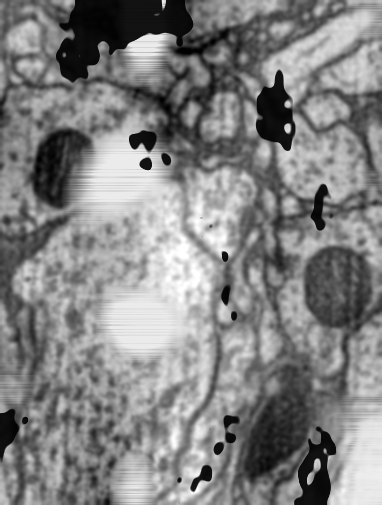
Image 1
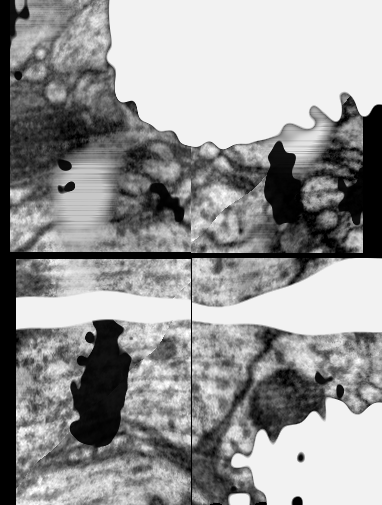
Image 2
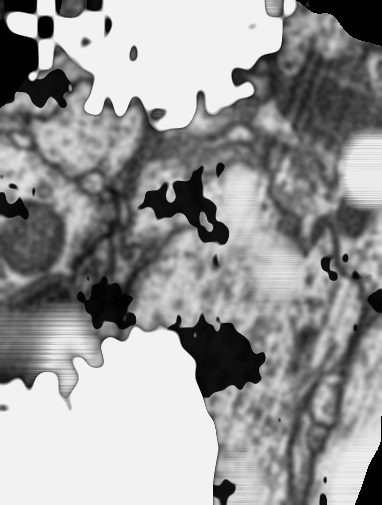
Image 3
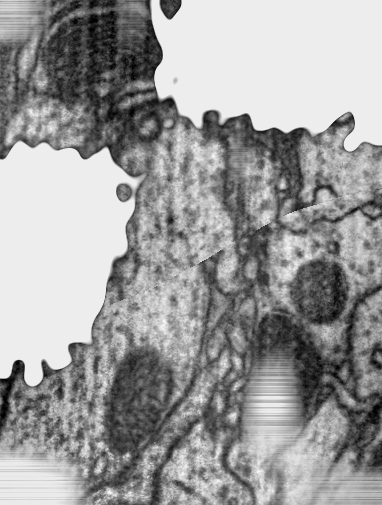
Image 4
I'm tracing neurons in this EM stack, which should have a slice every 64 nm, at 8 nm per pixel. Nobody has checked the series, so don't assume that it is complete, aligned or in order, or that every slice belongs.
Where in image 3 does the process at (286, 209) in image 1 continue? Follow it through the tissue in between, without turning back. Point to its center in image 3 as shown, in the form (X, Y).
(92, 183)

